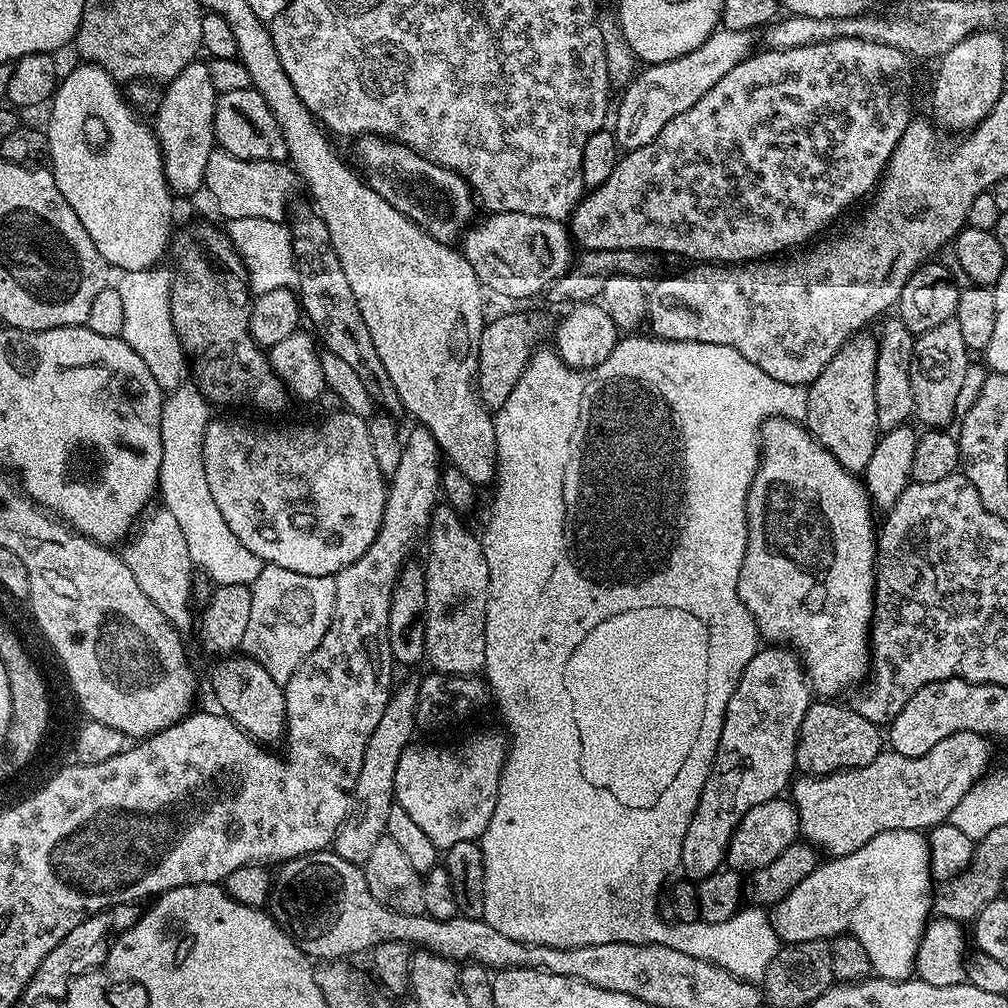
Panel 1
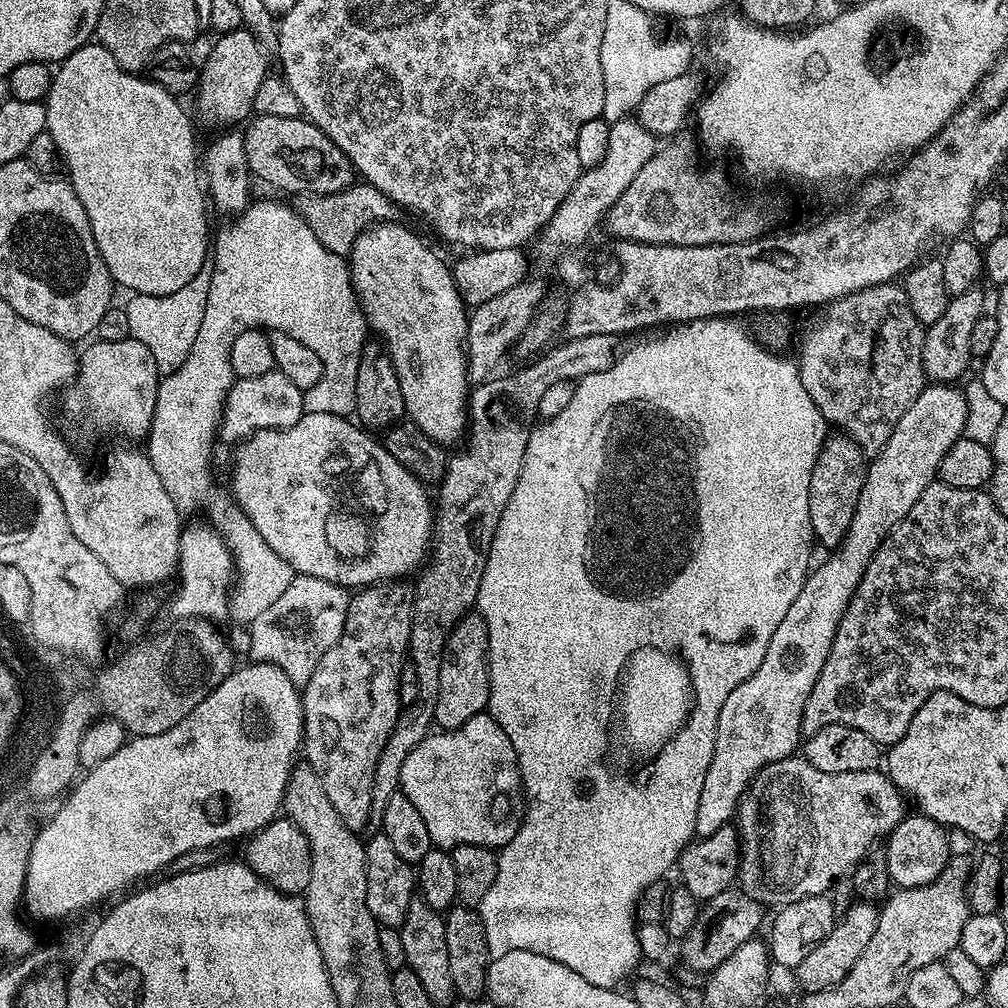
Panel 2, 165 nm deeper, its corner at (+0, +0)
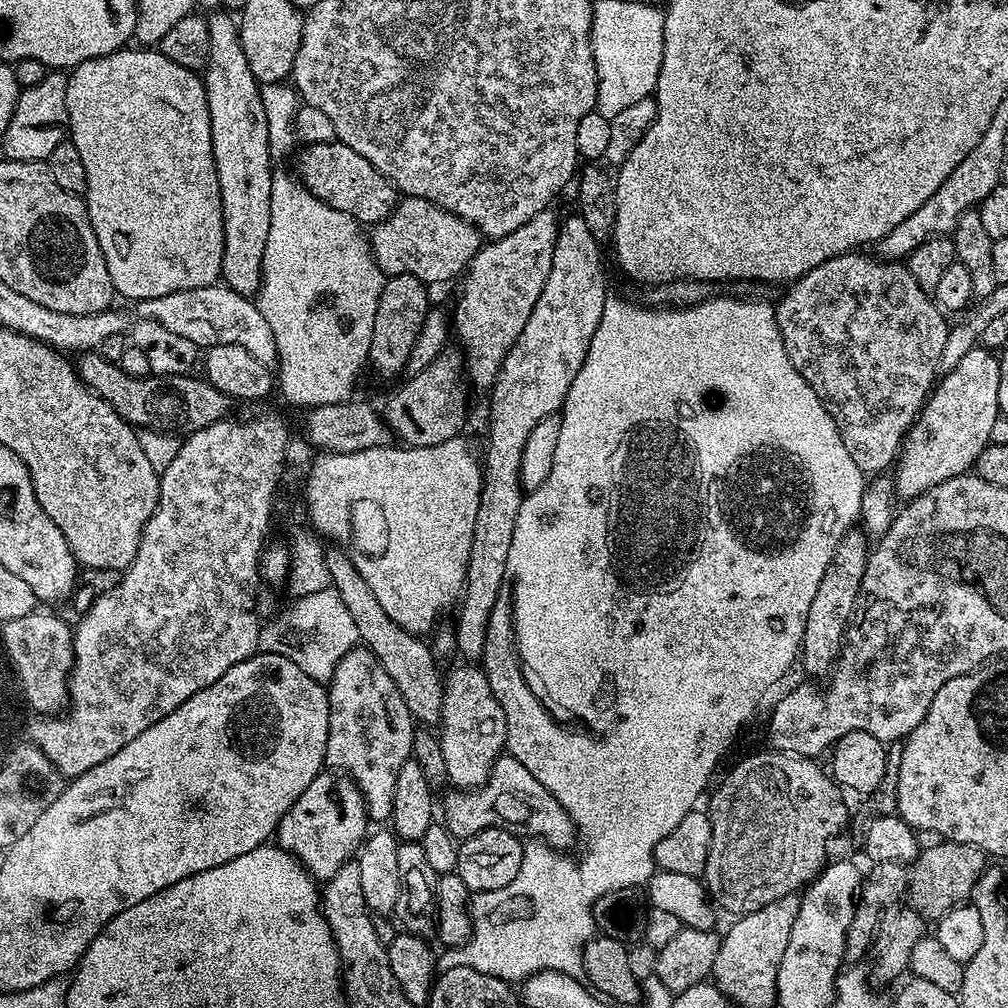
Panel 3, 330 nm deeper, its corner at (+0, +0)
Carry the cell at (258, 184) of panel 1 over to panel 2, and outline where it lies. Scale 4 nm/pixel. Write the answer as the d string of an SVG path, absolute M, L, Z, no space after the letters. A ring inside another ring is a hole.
M367 182L353 183L352 187L334 194L322 194L321 196L304 194L299 197L299 200L300 216L308 223L310 230L314 230L322 246L326 246L326 250L342 257L347 257L351 253L354 242L367 228L371 228L373 224L383 224L393 219L392 201L384 192L379 192L373 184Z

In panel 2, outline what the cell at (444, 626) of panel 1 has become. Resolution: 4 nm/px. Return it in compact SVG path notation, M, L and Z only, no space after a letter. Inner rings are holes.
M472 610L453 626L444 647L444 657L438 674L435 723L444 730L462 726L470 718L474 718L474 714L487 709L489 694L488 631L479 611Z

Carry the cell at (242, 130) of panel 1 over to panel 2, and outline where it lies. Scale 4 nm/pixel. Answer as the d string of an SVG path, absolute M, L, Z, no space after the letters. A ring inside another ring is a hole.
M253 115L243 129L248 169L257 181L265 180L280 192L334 194L352 187L354 169L348 155L318 125L307 118Z

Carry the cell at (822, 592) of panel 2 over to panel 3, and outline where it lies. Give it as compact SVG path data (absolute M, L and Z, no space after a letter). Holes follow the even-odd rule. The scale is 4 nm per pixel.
M983 346L970 350L954 370L943 373L924 401L919 416L908 429L900 455L894 465L897 497L907 502L918 494L946 482L946 478L973 471L978 454L992 443L994 422L1001 419L998 406L1000 358Z

